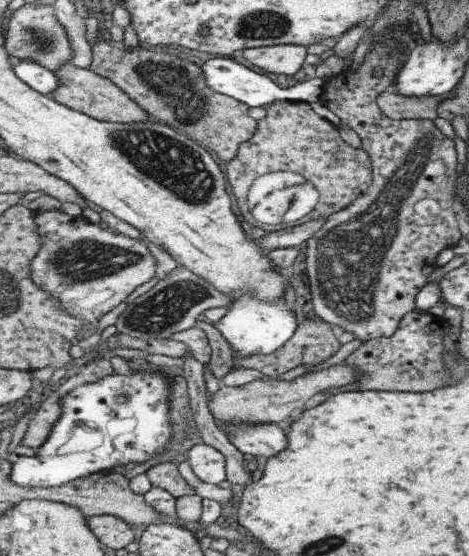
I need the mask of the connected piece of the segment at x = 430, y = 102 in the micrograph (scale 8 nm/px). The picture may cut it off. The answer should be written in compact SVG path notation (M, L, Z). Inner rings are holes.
M387 91L379 95L378 104L385 115L388 115L391 119L415 119L433 120L437 115L437 104L445 98L451 96L449 93L446 95L427 95L426 98L419 97L405 97L405 95L399 95L395 91Z

